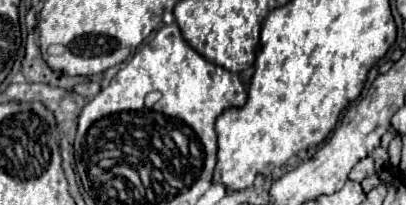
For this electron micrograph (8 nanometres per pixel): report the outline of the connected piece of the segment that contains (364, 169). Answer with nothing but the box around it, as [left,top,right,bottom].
[350,156,374,182]

